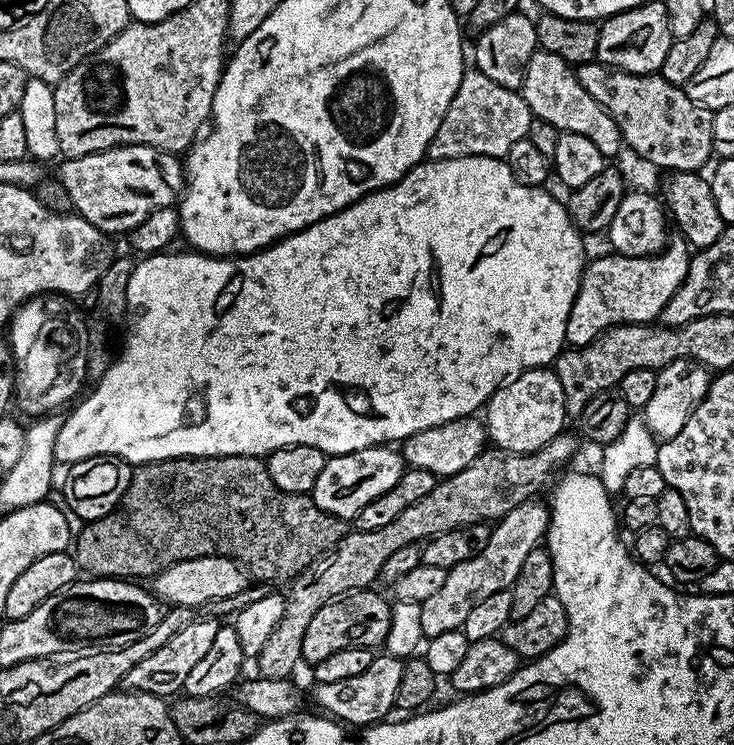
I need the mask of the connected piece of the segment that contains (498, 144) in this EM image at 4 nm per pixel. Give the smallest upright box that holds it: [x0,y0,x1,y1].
[427,71,533,160]

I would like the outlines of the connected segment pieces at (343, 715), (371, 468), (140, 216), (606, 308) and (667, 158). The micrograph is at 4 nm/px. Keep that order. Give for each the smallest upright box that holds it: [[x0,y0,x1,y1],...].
[[316,655,405,726],[311,446,406,521],[58,144,186,234],[564,238,690,348],[575,64,713,173]]

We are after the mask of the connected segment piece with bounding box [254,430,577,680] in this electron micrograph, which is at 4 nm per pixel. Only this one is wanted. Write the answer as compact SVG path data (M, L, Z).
M561 432L537 452L507 452L495 446L485 447L484 452L478 454L470 466L466 466L466 470L458 470L458 474L437 479L434 490L398 514L394 522L389 522L379 530L349 531L327 558L321 559L311 570L300 573L291 581L289 588L292 589L284 596L282 618L278 626L274 626L266 646L262 646L260 655L255 657L254 664L260 667L259 675L266 680L289 679L293 675L291 672L302 664L302 638L306 634L306 626L310 626L310 618L314 618L314 614L318 614L318 610L332 600L375 585L372 583L380 580L382 566L386 566L386 558L390 558L394 550L407 544L427 542L446 530L499 521L510 514L514 506L522 506L540 494L536 492L544 487L547 489L553 477L561 471L559 468L576 452L577 437L572 437L570 432Z

